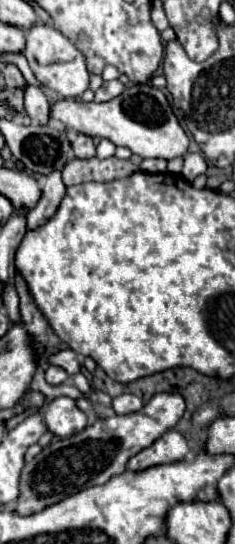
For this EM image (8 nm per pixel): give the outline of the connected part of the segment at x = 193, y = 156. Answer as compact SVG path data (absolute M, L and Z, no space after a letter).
M188 153L184 157L184 169L182 169L182 177L192 183L198 175L202 175L206 171L206 161L200 153Z

